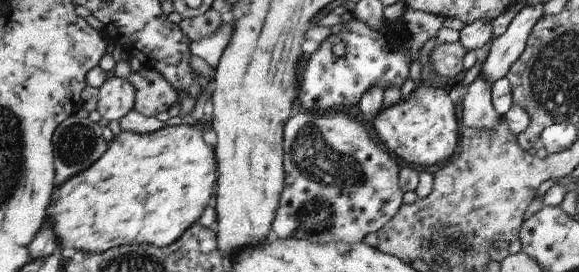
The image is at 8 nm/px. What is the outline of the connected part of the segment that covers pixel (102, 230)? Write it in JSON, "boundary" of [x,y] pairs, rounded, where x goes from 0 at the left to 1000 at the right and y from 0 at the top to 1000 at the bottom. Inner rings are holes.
{"boundary":[[[313,456],[309,463],[285,463],[282,474],[264,489],[238,493],[209,478],[206,493],[197,496],[185,555],[164,599],[159,599],[157,614],[138,629],[133,643],[98,684],[95,735],[92,735],[90,765],[85,761],[81,768],[78,813],[98,868],[105,915],[112,915],[112,908],[119,915],[123,908],[123,915],[130,912],[138,926],[173,934],[202,904],[245,904],[254,897],[280,912],[304,890],[330,835],[332,820],[344,813],[344,798],[347,798],[351,772],[361,754],[361,739],[364,739],[371,702],[373,658],[377,654],[373,574],[370,570],[370,548],[351,515],[351,485],[345,456],[332,463]]]}

